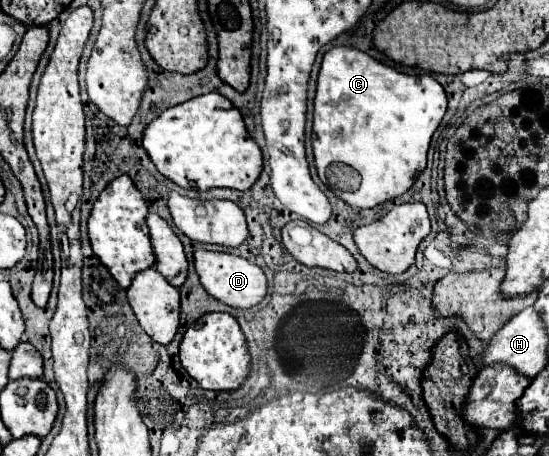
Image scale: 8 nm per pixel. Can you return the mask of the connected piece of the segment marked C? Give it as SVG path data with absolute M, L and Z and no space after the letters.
M331 48L321 62L313 104L311 146L321 182L357 208L375 208L405 194L425 170L431 136L445 110L445 90L431 76L397 72L357 48Z

